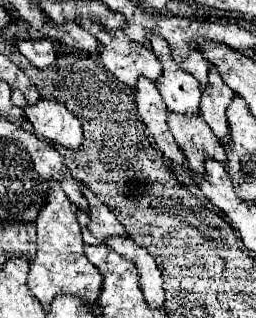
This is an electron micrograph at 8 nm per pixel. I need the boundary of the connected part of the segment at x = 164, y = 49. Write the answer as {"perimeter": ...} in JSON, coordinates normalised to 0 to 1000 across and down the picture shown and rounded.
{"perimeter":[[[582,119],[590,157],[613,170],[621,195],[637,201],[637,245],[629,264],[613,264],[652,340],[707,365],[770,358],[785,340],[785,277],[754,233],[707,214],[707,201],[676,182],[668,151],[637,119]]]}

